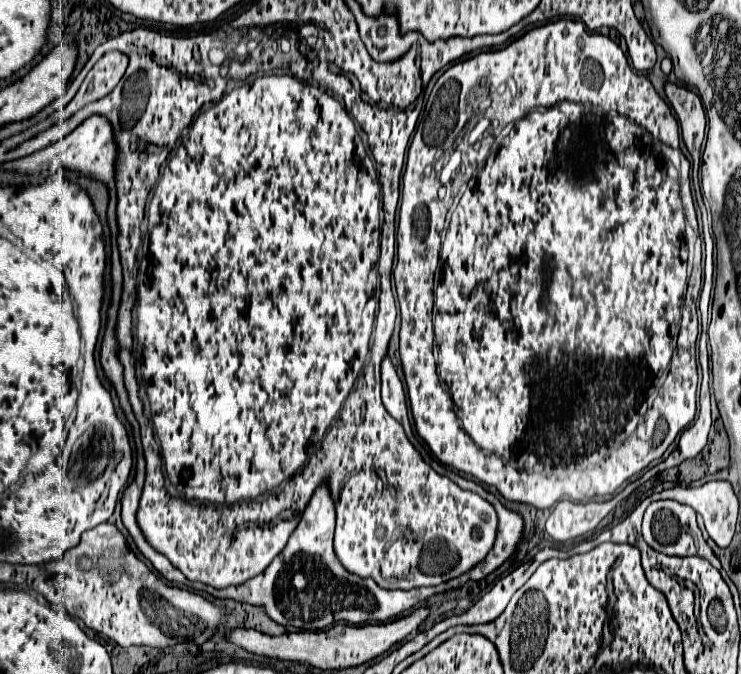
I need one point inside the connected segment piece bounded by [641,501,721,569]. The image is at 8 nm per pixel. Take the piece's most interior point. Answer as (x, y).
(667, 526)

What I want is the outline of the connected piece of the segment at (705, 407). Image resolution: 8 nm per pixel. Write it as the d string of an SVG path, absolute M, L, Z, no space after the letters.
M700 363L700 367L702 369L703 378L699 394L698 415L695 417L693 425L683 431L683 435L681 435L681 439L679 439L679 445L677 445L675 451L667 457L667 461L661 461L661 463L657 465L659 471L677 467L677 465L683 463L685 459L695 457L695 455L707 445L708 435L712 425L711 397L708 379L710 367L708 363Z

